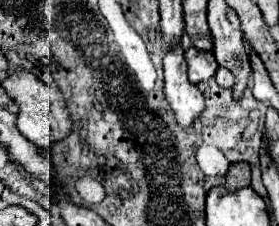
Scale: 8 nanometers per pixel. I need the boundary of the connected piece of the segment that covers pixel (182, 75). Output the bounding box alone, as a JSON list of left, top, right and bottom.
[163,41,203,127]

